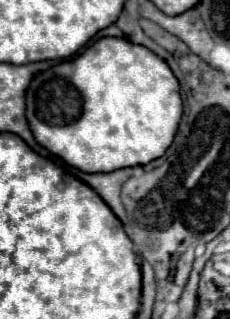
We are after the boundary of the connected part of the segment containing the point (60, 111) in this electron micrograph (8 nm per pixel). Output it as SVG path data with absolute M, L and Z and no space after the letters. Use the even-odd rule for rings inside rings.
M100 38L80 56L40 72L26 92L32 134L82 172L114 172L160 158L182 118L180 84L170 66L126 38Z

